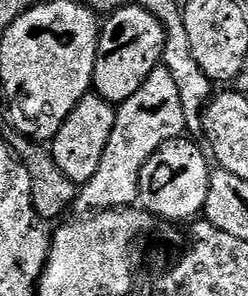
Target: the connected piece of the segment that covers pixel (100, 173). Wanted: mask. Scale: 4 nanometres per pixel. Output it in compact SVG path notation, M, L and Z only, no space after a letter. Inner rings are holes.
M158 67L148 76L146 83L142 83L142 87L138 87L138 91L134 91L134 95L130 95L130 99L119 102L114 131L110 135L110 143L102 155L102 163L98 167L94 179L87 181L77 192L75 208L77 210L85 209L83 212L91 215L105 209L120 210L125 206L131 206L137 200L138 185L135 180L124 181L127 179L128 173L132 173L132 175L139 174L141 167L148 162L150 155L154 151L158 151L158 147L162 147L162 143L172 141L184 132L182 102L179 99L177 84L174 83L174 78L170 75L170 71L165 69L165 67Z

